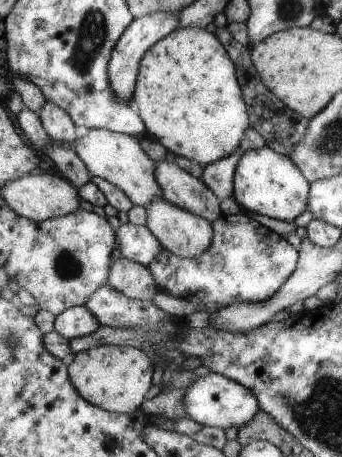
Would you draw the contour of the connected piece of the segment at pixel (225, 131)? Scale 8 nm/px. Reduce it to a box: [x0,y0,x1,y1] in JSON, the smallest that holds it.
[133,27,251,166]

